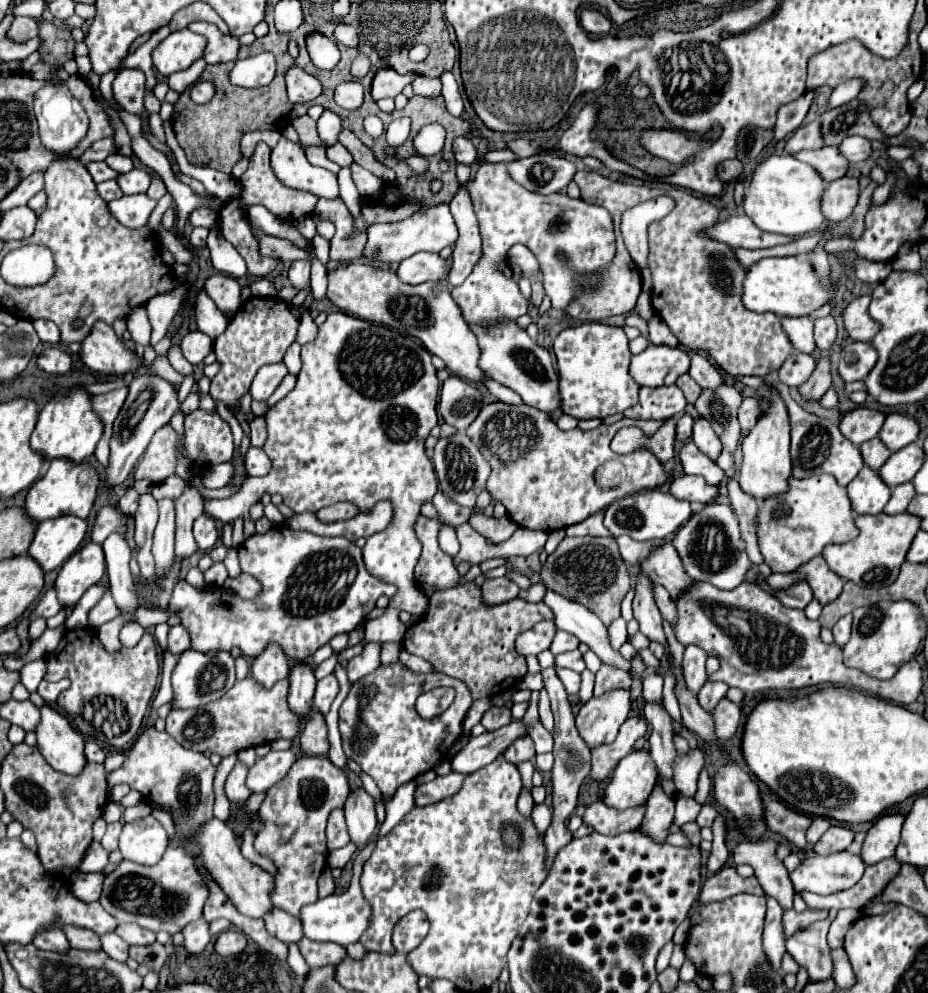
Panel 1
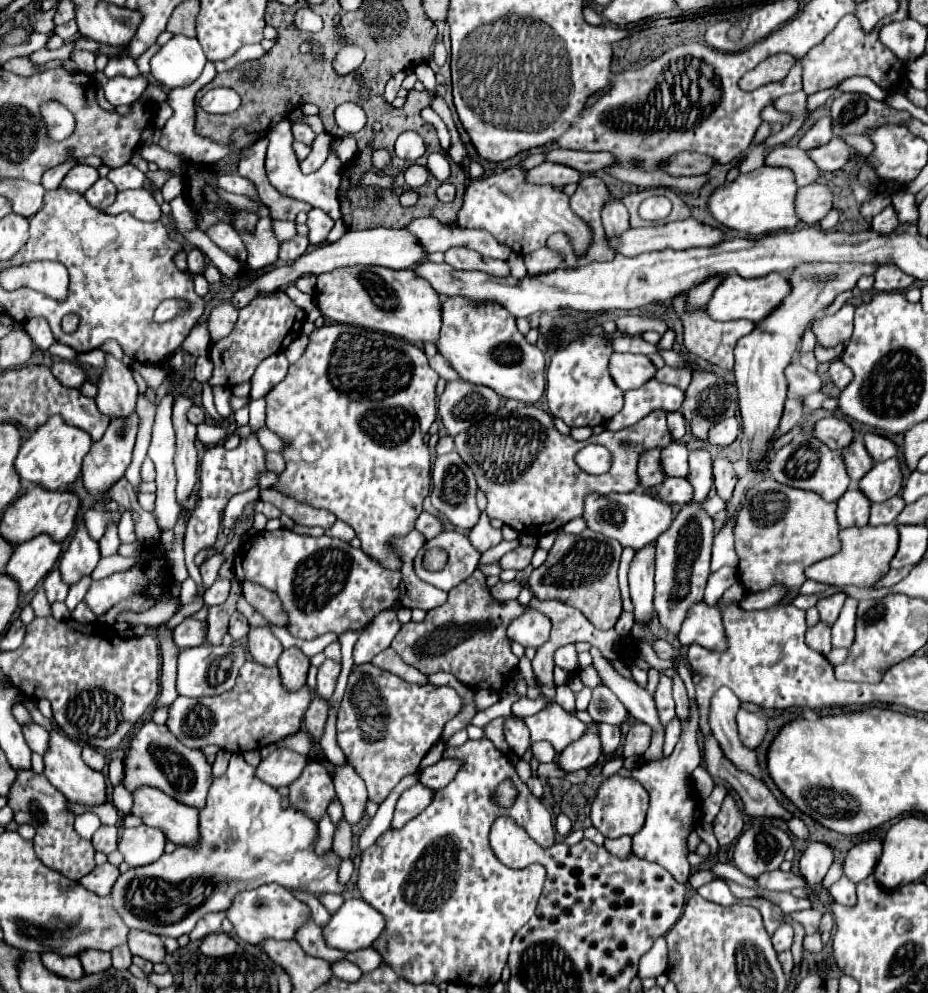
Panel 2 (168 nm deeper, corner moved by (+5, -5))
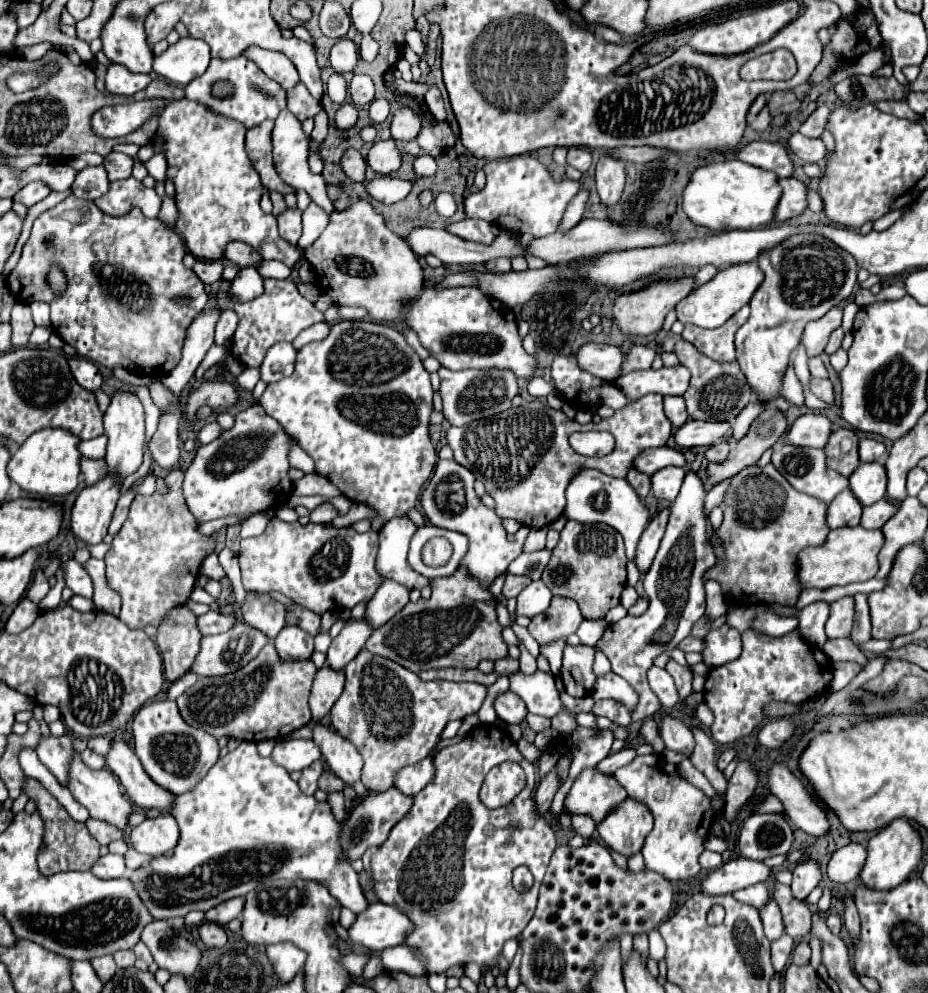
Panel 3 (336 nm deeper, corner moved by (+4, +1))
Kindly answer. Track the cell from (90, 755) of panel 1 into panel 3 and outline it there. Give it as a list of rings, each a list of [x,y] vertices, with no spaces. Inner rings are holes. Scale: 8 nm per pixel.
[[[88,748],[80,754],[80,758],[82,758],[82,762],[84,762],[88,768],[92,768],[92,770],[100,770],[100,768],[104,768],[104,758],[102,758],[100,754],[88,750]]]

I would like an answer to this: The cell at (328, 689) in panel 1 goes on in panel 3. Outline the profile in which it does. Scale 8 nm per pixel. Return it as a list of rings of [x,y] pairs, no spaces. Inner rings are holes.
[[[350,618],[328,648],[328,664],[334,670],[344,670],[344,666],[352,658],[356,658],[356,654],[364,648],[370,634],[372,634],[372,626],[368,624],[366,618],[360,620]]]

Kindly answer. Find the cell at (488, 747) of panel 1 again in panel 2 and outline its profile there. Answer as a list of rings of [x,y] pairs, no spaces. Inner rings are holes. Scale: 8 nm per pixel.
[[[443,758],[437,764],[421,770],[421,782],[433,790],[439,790],[455,778],[455,774],[461,770],[461,766],[463,766],[463,760],[459,760],[459,758],[453,758],[453,760]]]

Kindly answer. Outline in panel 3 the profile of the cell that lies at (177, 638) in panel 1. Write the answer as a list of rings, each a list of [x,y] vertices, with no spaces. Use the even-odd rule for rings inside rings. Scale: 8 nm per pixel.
[[[210,610],[208,614],[200,616],[198,622],[200,622],[200,632],[202,632],[204,636],[208,636],[208,634],[228,632],[228,630],[238,622],[238,618],[236,618],[236,614],[232,614],[232,612],[230,612],[230,614],[224,614],[224,612],[214,612],[214,610]]]

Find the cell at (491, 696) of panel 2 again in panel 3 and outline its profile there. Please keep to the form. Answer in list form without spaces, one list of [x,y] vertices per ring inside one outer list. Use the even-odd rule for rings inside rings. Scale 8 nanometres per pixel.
[[[362,650],[346,668],[346,688],[342,698],[332,706],[330,724],[354,746],[364,758],[362,784],[370,792],[392,788],[392,774],[400,766],[424,760],[440,742],[440,734],[450,720],[476,714],[486,698],[486,686],[476,682],[424,682],[404,666],[368,654]]]

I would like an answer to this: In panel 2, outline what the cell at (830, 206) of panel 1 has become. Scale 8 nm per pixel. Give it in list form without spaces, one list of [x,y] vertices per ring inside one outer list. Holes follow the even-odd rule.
[[[809,184],[799,190],[797,212],[801,222],[815,226],[833,210],[833,192],[825,184]]]

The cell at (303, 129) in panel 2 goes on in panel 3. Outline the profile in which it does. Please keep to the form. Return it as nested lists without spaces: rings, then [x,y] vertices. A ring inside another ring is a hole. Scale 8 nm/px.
[[[298,82],[296,88],[288,90],[288,110],[298,120],[306,120],[306,118],[316,116],[322,110],[322,104],[310,96],[310,92],[306,90],[306,86],[302,82]]]

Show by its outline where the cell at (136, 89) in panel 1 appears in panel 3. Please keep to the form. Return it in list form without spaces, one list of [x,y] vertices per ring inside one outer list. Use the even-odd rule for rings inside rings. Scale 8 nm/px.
[[[112,64],[108,66],[108,72],[106,72],[106,90],[112,94],[132,96],[144,90],[150,84],[150,80],[152,78],[148,74],[134,74],[120,64]]]

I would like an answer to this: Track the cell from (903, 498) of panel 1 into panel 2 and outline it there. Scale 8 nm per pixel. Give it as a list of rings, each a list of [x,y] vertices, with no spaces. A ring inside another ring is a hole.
[[[897,494],[893,498],[889,498],[887,502],[881,504],[873,504],[871,506],[871,518],[869,524],[871,526],[881,526],[881,524],[891,524],[895,522],[895,518],[899,516],[899,512],[905,508],[905,500]]]

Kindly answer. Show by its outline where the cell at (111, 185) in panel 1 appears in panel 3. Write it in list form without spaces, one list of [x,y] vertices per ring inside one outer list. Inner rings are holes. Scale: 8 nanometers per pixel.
[[[90,166],[76,174],[72,192],[76,198],[94,200],[94,198],[100,198],[100,194],[108,192],[108,186],[110,186],[110,180],[106,176],[104,166]]]

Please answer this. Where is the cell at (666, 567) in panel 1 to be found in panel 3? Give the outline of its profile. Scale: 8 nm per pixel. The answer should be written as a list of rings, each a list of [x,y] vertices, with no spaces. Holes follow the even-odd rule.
[[[730,626],[710,630],[706,634],[706,650],[702,654],[704,654],[704,664],[710,668],[736,660],[742,654],[740,634],[736,634],[736,630],[732,630]]]

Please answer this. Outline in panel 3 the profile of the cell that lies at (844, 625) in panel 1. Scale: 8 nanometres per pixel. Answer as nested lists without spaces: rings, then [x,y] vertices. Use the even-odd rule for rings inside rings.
[[[856,594],[856,626],[852,630],[852,642],[868,642],[872,638],[872,622],[870,622],[870,608],[868,608],[868,596]]]

